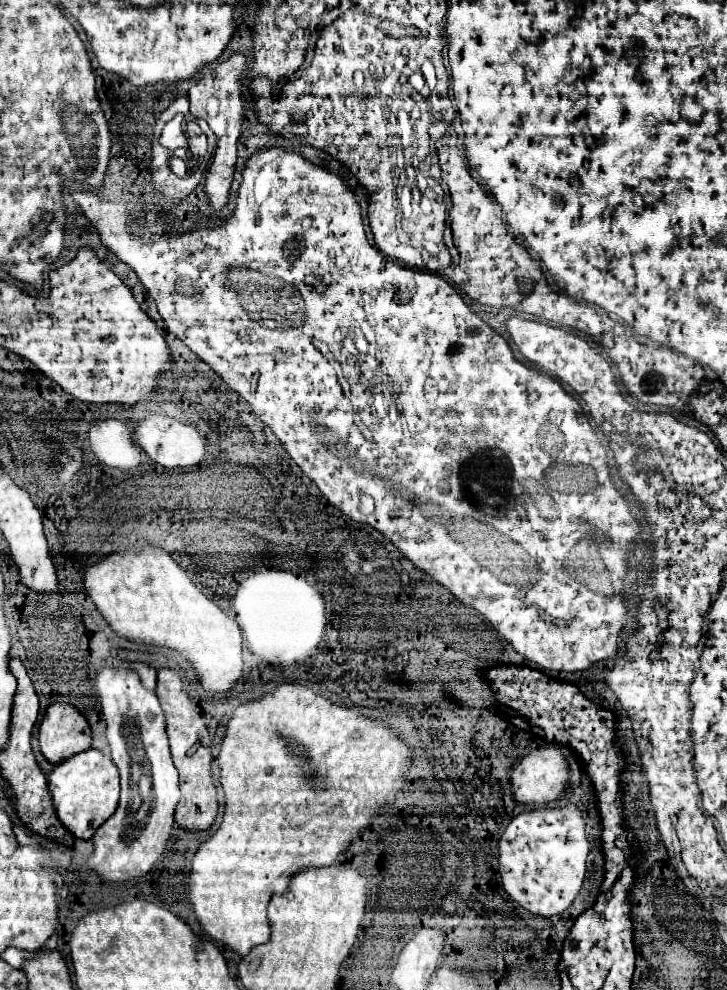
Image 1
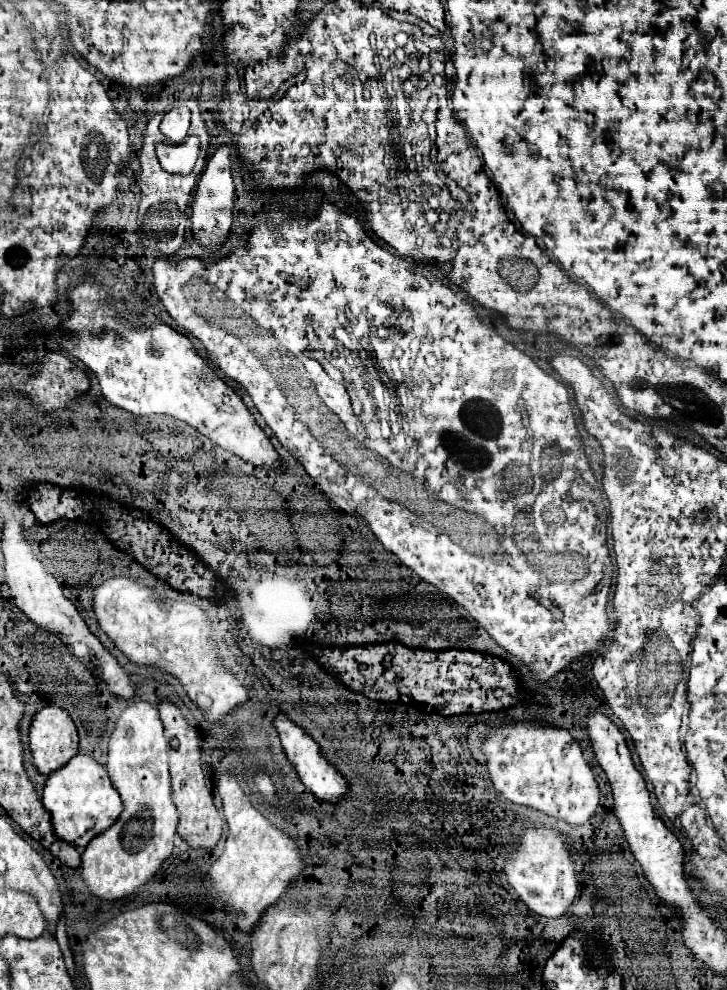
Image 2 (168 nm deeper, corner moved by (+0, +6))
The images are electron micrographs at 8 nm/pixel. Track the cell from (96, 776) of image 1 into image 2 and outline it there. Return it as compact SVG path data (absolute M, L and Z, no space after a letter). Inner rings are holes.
M76 754L66 766L52 772L46 780L42 800L52 816L56 834L80 848L84 848L96 834L104 832L122 810L120 794L116 792L108 770L88 754Z

